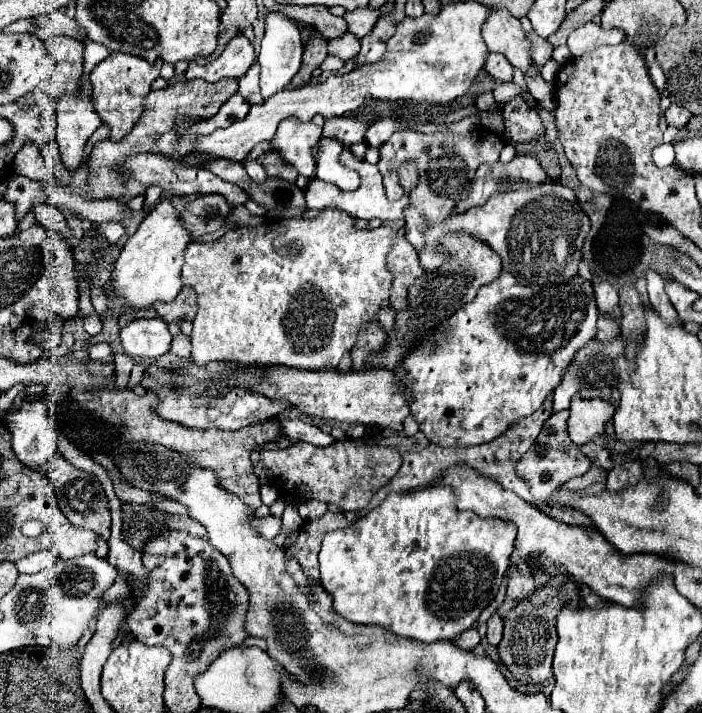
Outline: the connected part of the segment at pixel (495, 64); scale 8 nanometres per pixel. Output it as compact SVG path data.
M488 53L488 63L484 65L484 69L486 69L496 81L512 83L514 67L510 65L510 61L508 61L504 55L500 55L500 53Z

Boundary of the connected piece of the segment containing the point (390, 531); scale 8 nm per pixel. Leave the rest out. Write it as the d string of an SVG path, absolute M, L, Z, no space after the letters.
M424 487L418 491L410 493L392 493L388 495L380 507L370 511L366 517L358 519L352 523L348 529L336 529L324 535L322 539L322 549L320 549L320 583L322 587L332 595L334 599L334 609L348 621L352 623L362 623L362 625L380 625L394 635L408 637L414 641L422 643L434 643L434 641L454 641L460 633L468 631L480 617L480 613L490 605L490 601L496 597L498 587L504 579L504 573L510 565L510 553L514 547L516 539L516 527L512 523L504 523L502 519L480 519L472 511L458 511L456 509L456 499L450 487Z

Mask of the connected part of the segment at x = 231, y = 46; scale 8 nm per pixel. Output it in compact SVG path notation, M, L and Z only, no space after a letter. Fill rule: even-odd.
M238 35L226 45L222 55L216 57L214 61L206 65L198 65L196 61L190 61L186 79L204 79L212 83L228 77L240 79L250 69L252 63L254 63L254 47L244 35Z

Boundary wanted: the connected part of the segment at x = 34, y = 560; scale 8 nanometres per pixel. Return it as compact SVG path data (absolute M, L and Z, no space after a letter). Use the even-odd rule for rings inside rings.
M38 551L38 553L32 553L32 555L16 561L16 567L18 567L20 573L32 575L32 573L38 573L46 567L52 567L56 561L58 561L58 557L52 555L50 551Z

